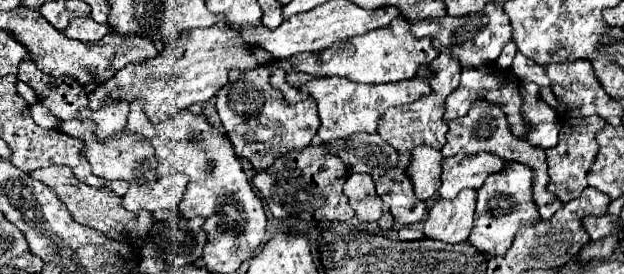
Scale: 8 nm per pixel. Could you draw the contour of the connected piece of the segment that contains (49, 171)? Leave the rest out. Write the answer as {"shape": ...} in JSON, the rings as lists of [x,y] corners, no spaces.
{"shape":[[[52,165],[52,167],[46,167],[46,169],[36,169],[30,173],[30,177],[46,183],[48,187],[54,189],[54,193],[62,199],[62,203],[68,207],[68,211],[72,213],[74,221],[78,221],[80,225],[86,225],[86,227],[92,227],[96,231],[102,231],[106,237],[114,239],[114,241],[128,241],[132,243],[132,239],[138,239],[138,237],[144,237],[154,219],[152,219],[152,213],[148,211],[136,211],[136,213],[130,213],[126,211],[120,203],[122,199],[112,193],[108,187],[104,189],[96,189],[96,187],[90,187],[90,185],[84,185],[76,179],[76,175],[72,173],[70,167],[66,165]]]}

